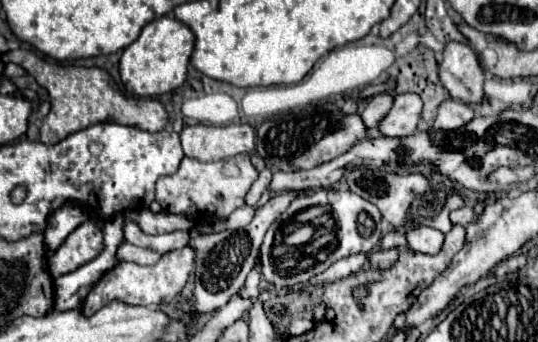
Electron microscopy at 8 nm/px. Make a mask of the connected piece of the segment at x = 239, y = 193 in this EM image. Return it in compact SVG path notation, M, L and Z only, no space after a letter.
M249 153L211 163L185 157L173 175L163 175L157 181L157 203L165 213L181 213L197 225L213 225L225 221L235 209L245 205L245 195L257 175Z

